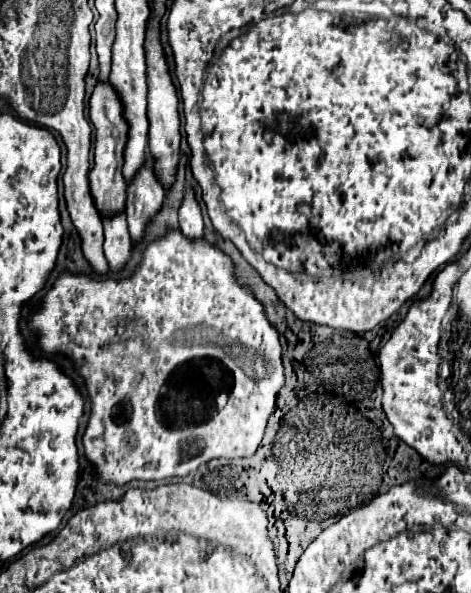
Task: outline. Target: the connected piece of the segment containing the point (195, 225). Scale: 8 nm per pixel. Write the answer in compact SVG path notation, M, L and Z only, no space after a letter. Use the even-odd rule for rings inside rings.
M191 189L185 191L185 199L183 199L183 205L179 209L179 225L181 225L181 233L187 239L203 237L203 217L201 217L201 209L199 209L199 205L197 205Z

